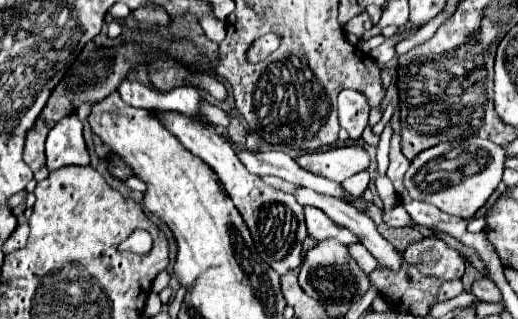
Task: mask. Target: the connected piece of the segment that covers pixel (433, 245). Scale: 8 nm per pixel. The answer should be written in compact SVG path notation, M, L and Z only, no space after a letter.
M434 237L412 243L404 251L404 259L414 263L414 267L418 267L424 275L434 275L440 279L460 279L466 269L464 257Z

